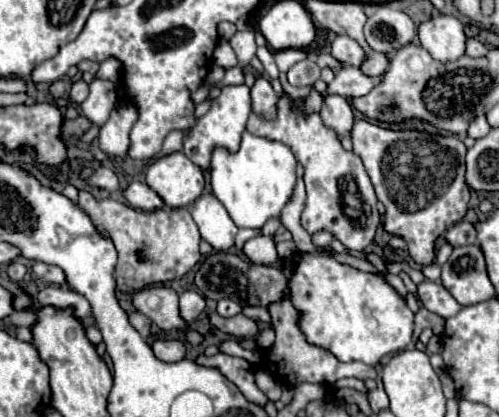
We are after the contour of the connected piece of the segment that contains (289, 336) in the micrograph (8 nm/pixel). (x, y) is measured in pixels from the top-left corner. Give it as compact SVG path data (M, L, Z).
M282 300L276 304L270 304L270 316L272 316L272 328L276 332L276 344L272 350L266 352L268 368L270 372L280 378L284 384L302 384L302 382L318 382L324 386L330 386L332 382L340 378L376 378L376 370L364 362L340 362L332 352L326 352L324 348L318 348L314 344L308 344L306 336L302 336L302 330L298 328L300 312L292 306L290 300Z

